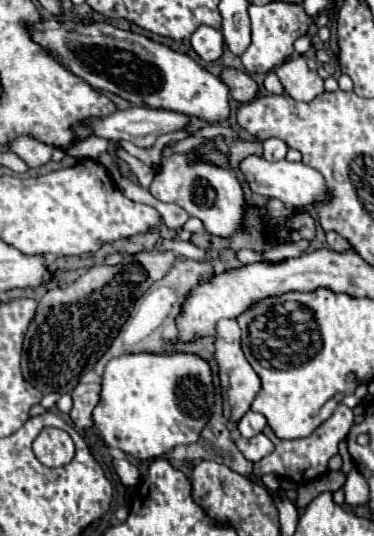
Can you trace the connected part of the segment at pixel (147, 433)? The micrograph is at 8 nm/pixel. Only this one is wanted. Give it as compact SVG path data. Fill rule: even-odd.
M139 353L121 355L107 363L93 423L107 447L117 447L135 459L159 459L177 445L195 443L211 413L213 379L203 359L185 353Z

